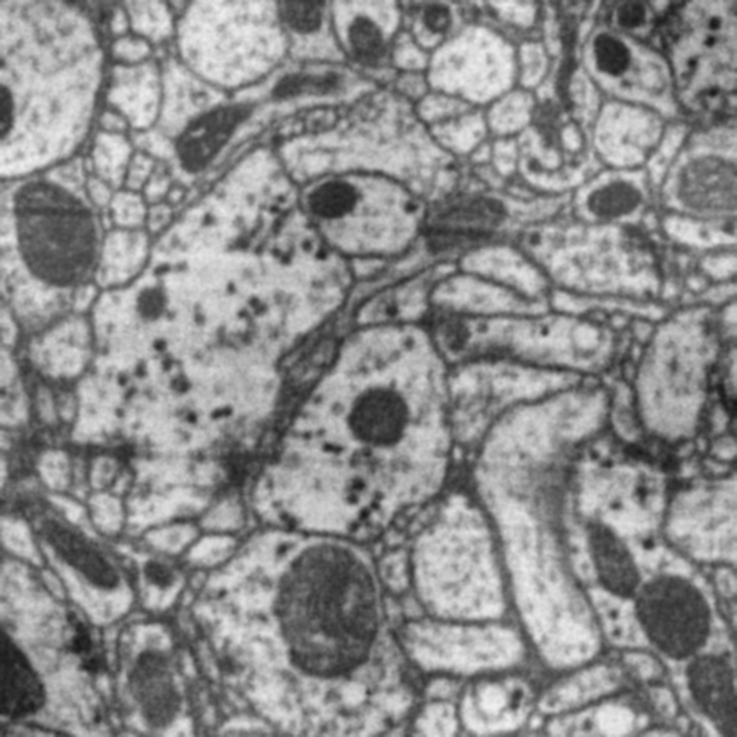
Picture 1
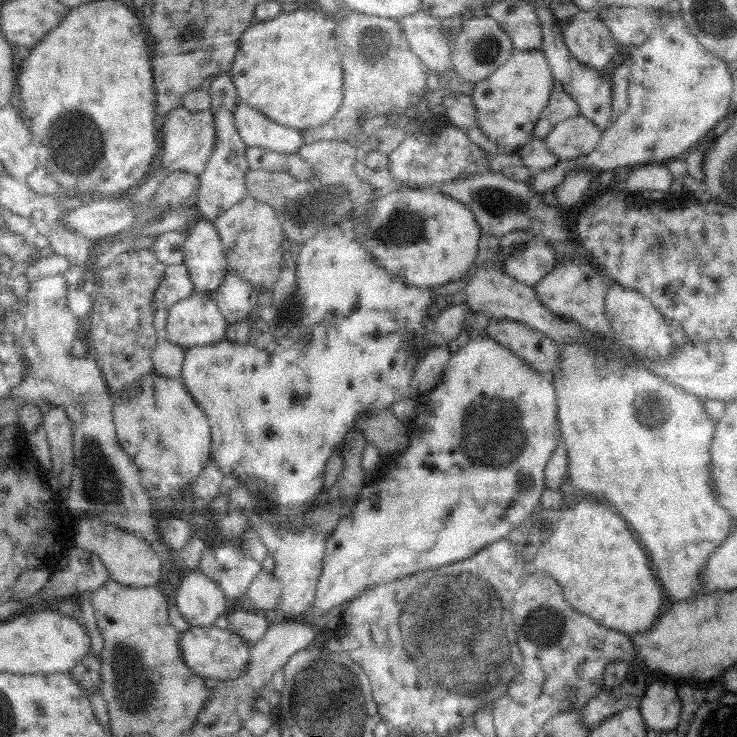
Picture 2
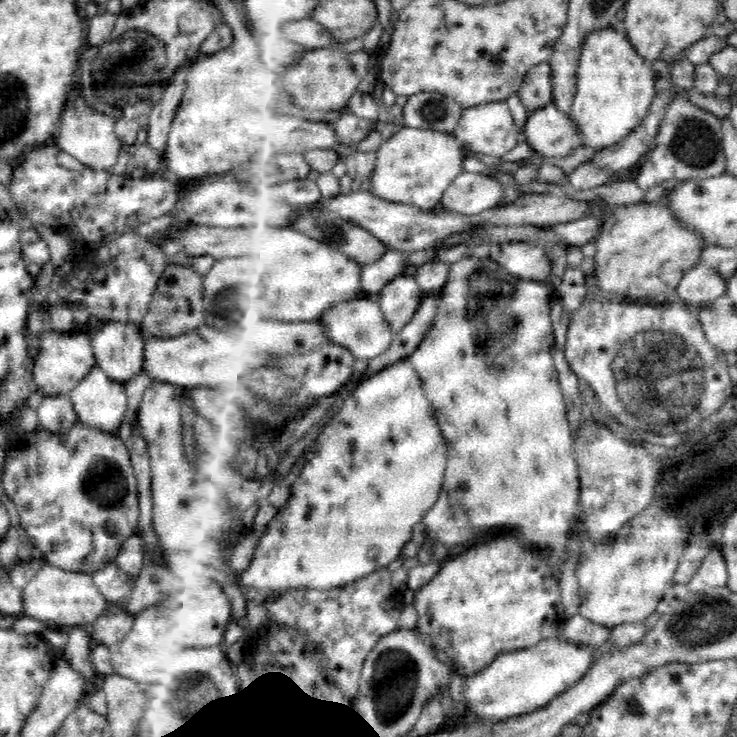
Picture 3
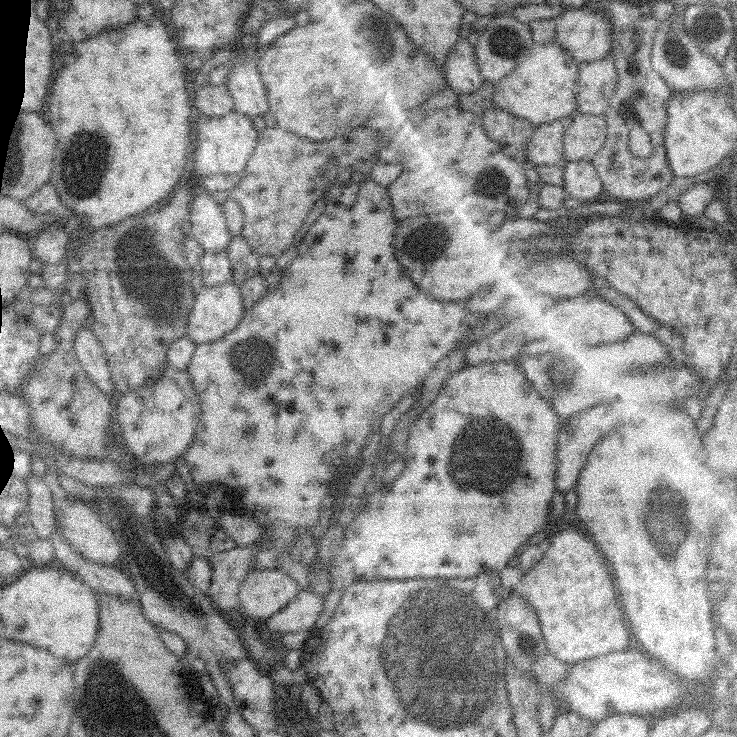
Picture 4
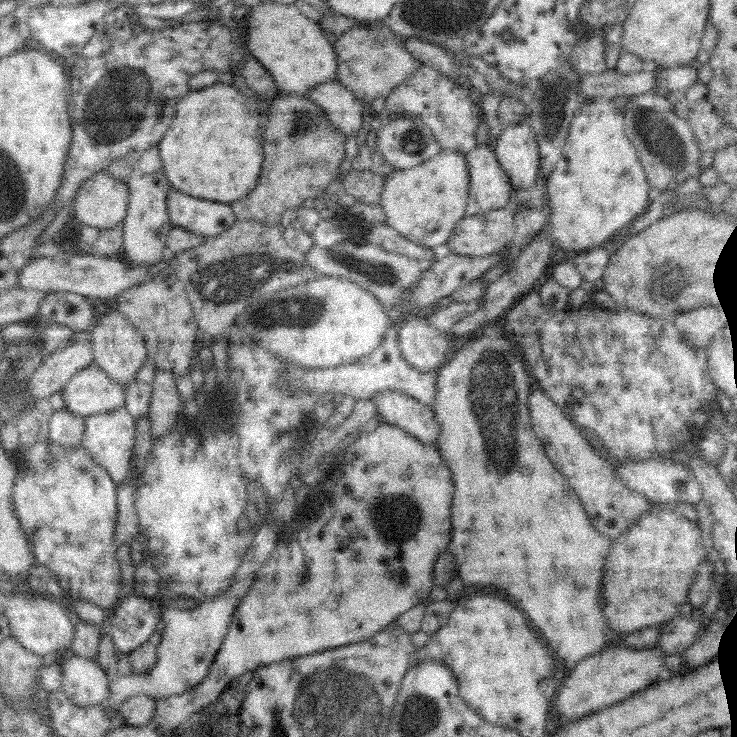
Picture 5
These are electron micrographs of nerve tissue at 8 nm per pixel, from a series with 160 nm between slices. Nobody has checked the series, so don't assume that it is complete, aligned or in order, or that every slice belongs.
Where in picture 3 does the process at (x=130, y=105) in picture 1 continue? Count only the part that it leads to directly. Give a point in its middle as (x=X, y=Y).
(x=91, y=137)

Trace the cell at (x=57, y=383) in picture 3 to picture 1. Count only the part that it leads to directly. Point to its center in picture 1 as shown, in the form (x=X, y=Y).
(x=125, y=253)

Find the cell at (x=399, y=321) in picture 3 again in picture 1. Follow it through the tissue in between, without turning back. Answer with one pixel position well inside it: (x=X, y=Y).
(x=503, y=263)

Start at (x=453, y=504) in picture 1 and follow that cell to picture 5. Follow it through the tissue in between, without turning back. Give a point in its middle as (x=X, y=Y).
(x=502, y=670)

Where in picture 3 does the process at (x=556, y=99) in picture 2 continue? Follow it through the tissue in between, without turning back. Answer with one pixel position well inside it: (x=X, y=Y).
(x=488, y=130)

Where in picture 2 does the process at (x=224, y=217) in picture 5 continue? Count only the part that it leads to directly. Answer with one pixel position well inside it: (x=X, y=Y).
(x=256, y=131)

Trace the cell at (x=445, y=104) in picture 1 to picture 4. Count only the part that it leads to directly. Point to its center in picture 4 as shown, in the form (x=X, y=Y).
(x=511, y=133)

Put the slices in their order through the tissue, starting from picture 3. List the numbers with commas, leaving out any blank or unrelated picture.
3, 5, 2, 4, 1

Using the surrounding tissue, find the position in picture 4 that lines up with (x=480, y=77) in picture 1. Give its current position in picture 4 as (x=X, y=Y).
(x=554, y=84)

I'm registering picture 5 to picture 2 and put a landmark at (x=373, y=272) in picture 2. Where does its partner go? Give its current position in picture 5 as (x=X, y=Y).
(x=283, y=341)

